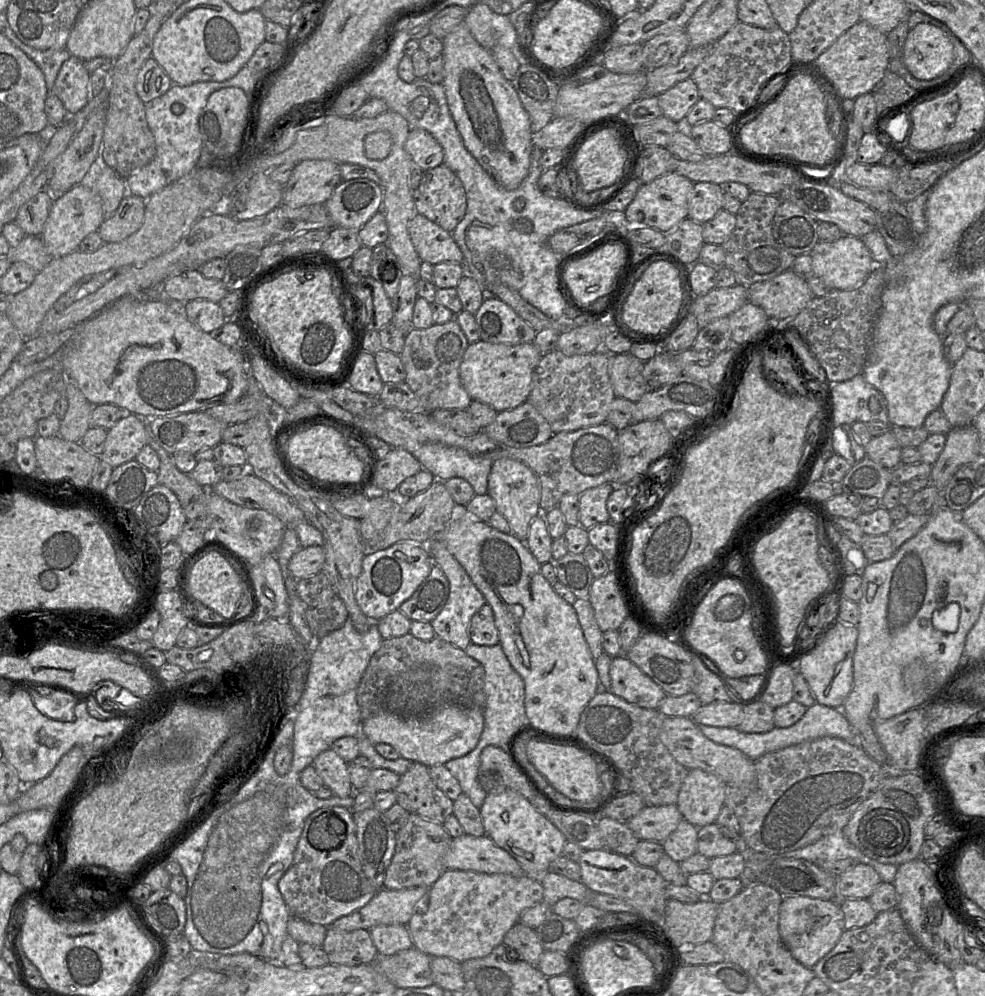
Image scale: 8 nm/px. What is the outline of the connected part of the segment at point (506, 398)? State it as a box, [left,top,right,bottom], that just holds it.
[460,339,541,412]

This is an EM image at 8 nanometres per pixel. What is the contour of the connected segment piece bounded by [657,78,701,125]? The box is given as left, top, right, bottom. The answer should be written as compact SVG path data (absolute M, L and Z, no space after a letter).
M687 78L657 98L662 115L683 125L687 114L701 97L696 83Z

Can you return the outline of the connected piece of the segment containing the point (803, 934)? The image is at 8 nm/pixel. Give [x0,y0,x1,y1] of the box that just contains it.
[779,896,844,968]

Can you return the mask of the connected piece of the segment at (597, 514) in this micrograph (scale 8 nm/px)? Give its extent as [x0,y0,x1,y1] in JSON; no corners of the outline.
[578,483,614,529]

